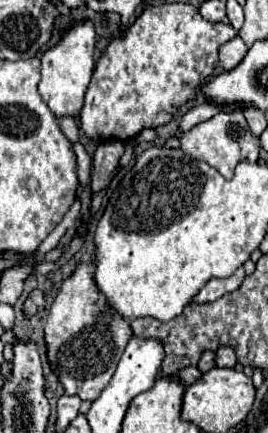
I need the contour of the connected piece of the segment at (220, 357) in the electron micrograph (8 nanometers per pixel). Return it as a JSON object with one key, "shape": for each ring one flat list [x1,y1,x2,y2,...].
{"shape":[[221,346,215,352,215,364,217,364,217,368,233,368,235,362,237,362,235,352,229,346]]}

